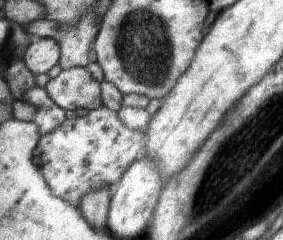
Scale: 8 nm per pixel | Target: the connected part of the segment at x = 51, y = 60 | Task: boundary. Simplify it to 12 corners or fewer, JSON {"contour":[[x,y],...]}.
{"contour":[[32,38],[22,57],[34,75],[61,59],[53,38]]}

